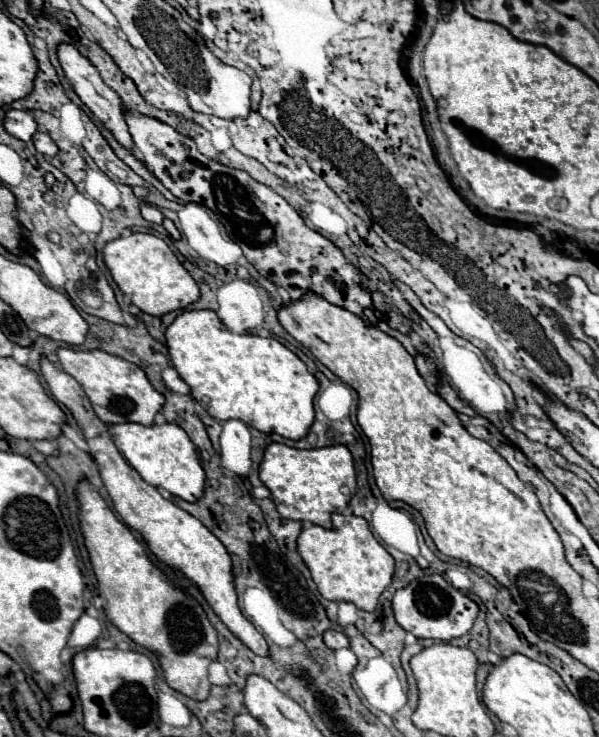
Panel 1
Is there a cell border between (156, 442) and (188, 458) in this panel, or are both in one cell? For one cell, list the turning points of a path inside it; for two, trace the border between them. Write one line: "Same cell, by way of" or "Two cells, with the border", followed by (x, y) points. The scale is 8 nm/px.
Same cell, by way of (173, 450)

